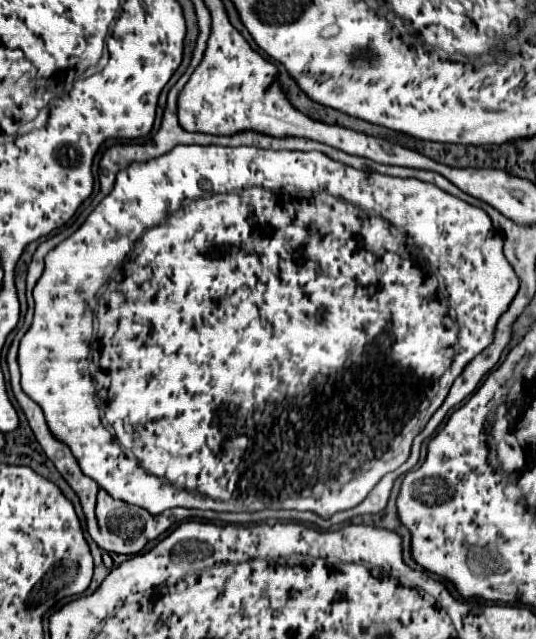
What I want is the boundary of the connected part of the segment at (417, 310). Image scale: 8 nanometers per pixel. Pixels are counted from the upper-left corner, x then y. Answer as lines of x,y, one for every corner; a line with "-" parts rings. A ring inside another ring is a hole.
179,145
175,147
173,151
169,151
165,157
155,157
153,161
145,161
145,163
133,163
129,167
125,167
125,171
117,173
117,181
115,181
115,187
113,191
93,209
93,213
85,219
85,223
71,235
67,237
65,241
61,241
53,251
47,253
45,257
45,271
41,275
41,279
37,281
35,289
33,289
33,297
35,297
35,317
33,317
33,323
29,327
29,331
23,335
21,343
19,343
19,355
17,355
17,363
19,363
19,373
21,373
21,387
23,391
43,409
45,413
45,421
49,425
49,431
53,431
53,437
59,439
61,443
65,443
73,457
77,459
81,471
91,477
93,481
97,481
99,487
103,487
113,499
121,499
125,503
131,503
131,505
137,505
137,507
143,507
147,509
149,513
153,515
159,515
163,513
165,509
173,509
173,507
187,507
187,509
211,509
211,511
261,511
265,507
275,507
275,509
295,509
295,511
313,511
317,513
319,517
325,517
329,519
331,515
339,513
339,511
347,511
347,509
353,509
357,507
367,495
369,491
379,483
379,479
385,475
385,473
391,473
395,471
397,467
401,467
407,459
409,459
409,453
411,453
411,443
413,439
425,429
427,421
431,419
431,415
443,405
453,381
461,375
461,371
465,369
465,365
477,357
477,353
481,353
487,345
491,345
493,341
493,333
495,333
495,325
499,321
499,317
503,313
507,313
513,297
517,295
519,291
519,277
517,273
513,271
513,267
509,265
509,261
505,259
503,255
503,237
493,231
493,225
491,225
491,219
489,215
479,209
479,207
473,207
445,191
441,191
439,187
435,187
433,183
423,183
419,179
401,179
401,177
391,177
391,175
383,175
383,173
373,173
373,171
361,171
361,169
355,169
351,165
345,165
345,163
339,163
339,161
333,161
329,159
327,155
323,155
321,151
265,151
265,149
257,149
253,146
239,146
239,147
222,147
217,145
-
297,189
307,189
307,191
329,191
329,193
297,193
-
109,281
109,285
105,287
105,291
101,293
101,297
97,299
97,291
-
95,305
99,309
99,331
97,331
97,341
95,341
95,347
93,347
93,361
95,365
99,367
99,377
97,379
97,385
94,381
91,381
91,375
89,375
89,364
90,364
90,351
91,342
94,340
94,314
-
97,387
99,387
99,401
101,401
101,413
99,413
99,405
95,401
97,397
-
101,415
105,417
105,423
113,429
113,433
109,429
103,427
101,423
-
325,433
329,433
329,443
333,443
333,449
339,449
339,453
343,453
341,457
335,457
335,451
333,451
333,459
331,459
331,449
325,451
-
377,433
389,433
389,449
381,449
381,453
375,451
373,443
369,441
365,445
365,435
377,435
-
353,457
353,459
359,459
359,463
355,463
355,467
351,467
351,471
341,471
343,465
347,463
347,459

